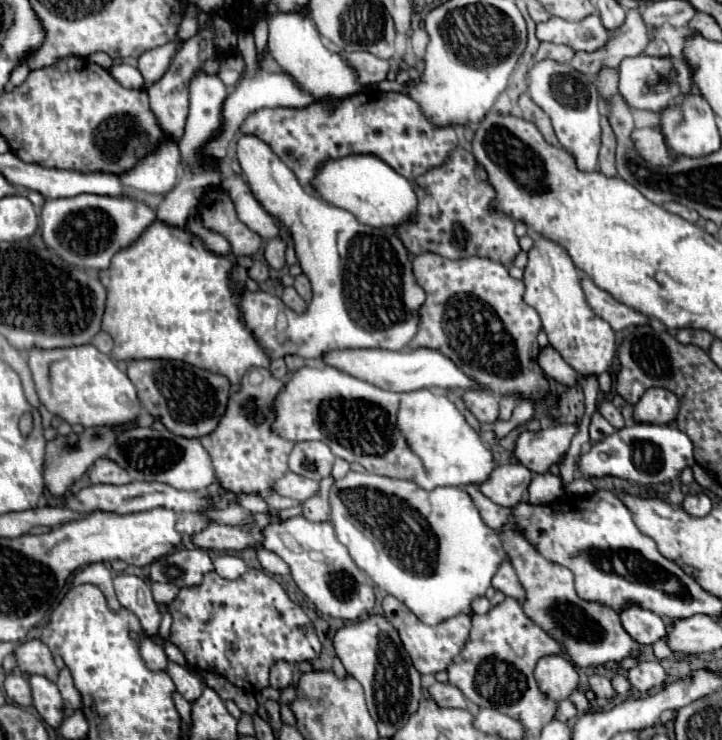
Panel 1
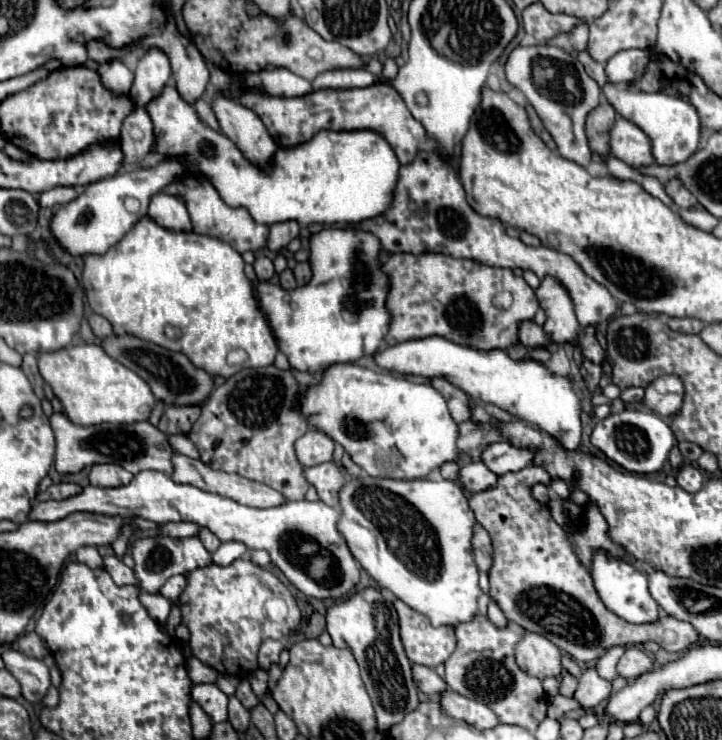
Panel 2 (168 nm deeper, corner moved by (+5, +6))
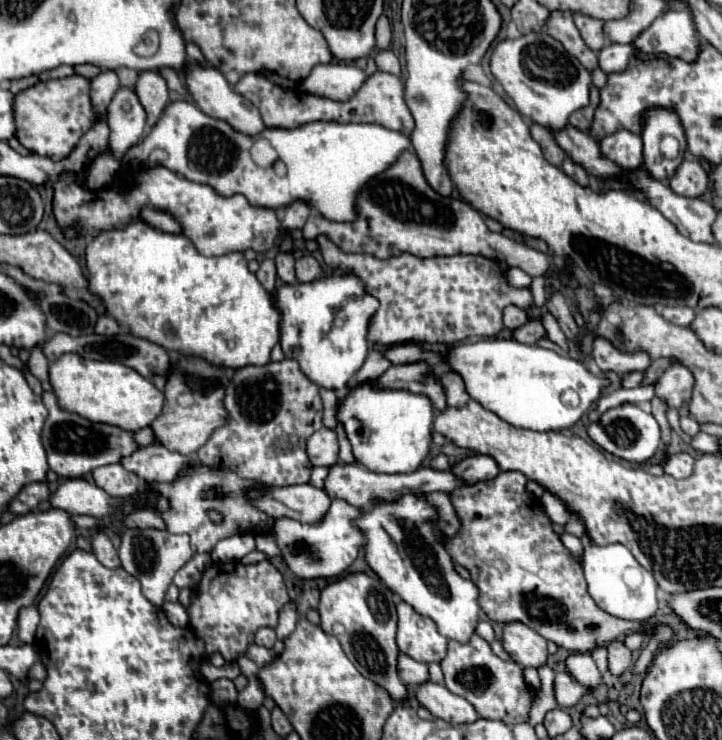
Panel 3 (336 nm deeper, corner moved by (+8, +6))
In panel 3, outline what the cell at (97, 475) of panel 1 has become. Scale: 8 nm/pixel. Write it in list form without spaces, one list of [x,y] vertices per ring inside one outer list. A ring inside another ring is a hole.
[[[121,463],[103,465],[103,467],[95,469],[93,479],[95,479],[95,485],[99,485],[103,491],[107,491],[113,497],[135,495],[137,489],[141,487],[141,479],[135,473],[123,469]]]

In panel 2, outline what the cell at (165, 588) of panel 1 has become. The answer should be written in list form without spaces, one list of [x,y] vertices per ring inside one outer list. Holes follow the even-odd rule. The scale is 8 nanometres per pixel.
[[[174,575],[170,577],[164,587],[160,589],[160,593],[166,597],[166,599],[178,599],[178,595],[182,593],[182,589],[186,587],[186,575]]]

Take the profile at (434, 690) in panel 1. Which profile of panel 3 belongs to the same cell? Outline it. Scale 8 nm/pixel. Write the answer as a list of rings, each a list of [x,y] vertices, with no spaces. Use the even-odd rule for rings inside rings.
[[[399,655],[399,663],[397,663],[397,669],[399,669],[399,677],[407,683],[407,685],[423,685],[429,681],[429,671],[427,671],[427,665],[425,663],[419,663],[407,655]]]

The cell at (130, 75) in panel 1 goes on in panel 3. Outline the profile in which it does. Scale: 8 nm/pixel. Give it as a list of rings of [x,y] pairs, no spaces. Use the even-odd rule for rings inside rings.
[[[105,71],[91,79],[91,101],[93,101],[93,107],[99,117],[103,117],[107,105],[111,103],[113,95],[119,91],[119,87],[121,87],[121,81],[115,71]]]

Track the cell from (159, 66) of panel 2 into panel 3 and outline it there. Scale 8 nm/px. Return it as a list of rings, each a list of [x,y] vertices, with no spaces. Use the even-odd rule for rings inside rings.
[[[141,71],[137,80],[142,83],[144,89],[143,97],[146,104],[143,112],[145,114],[147,111],[147,121],[151,127],[159,119],[169,101],[169,89],[165,79],[157,71]]]

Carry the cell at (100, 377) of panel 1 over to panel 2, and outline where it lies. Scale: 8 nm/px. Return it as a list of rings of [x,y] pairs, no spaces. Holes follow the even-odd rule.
[[[78,343],[54,353],[42,353],[38,357],[38,369],[54,395],[62,401],[70,421],[76,425],[96,425],[104,421],[128,425],[134,421],[146,421],[156,401],[146,381],[110,355],[102,353],[100,345]]]

